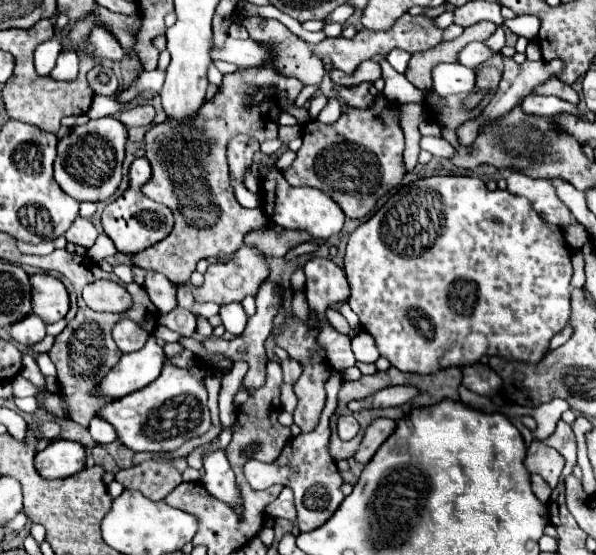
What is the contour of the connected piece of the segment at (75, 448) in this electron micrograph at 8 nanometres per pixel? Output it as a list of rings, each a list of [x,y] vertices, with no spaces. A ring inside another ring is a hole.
[[[54,439],[52,443],[48,443],[44,451],[36,453],[34,465],[42,477],[62,479],[82,471],[84,461],[86,461],[84,445],[66,439]]]

